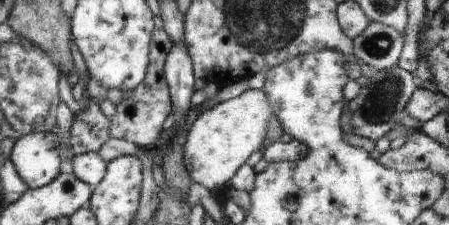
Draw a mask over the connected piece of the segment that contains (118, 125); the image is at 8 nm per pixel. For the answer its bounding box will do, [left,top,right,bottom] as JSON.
[108,28,173,148]

